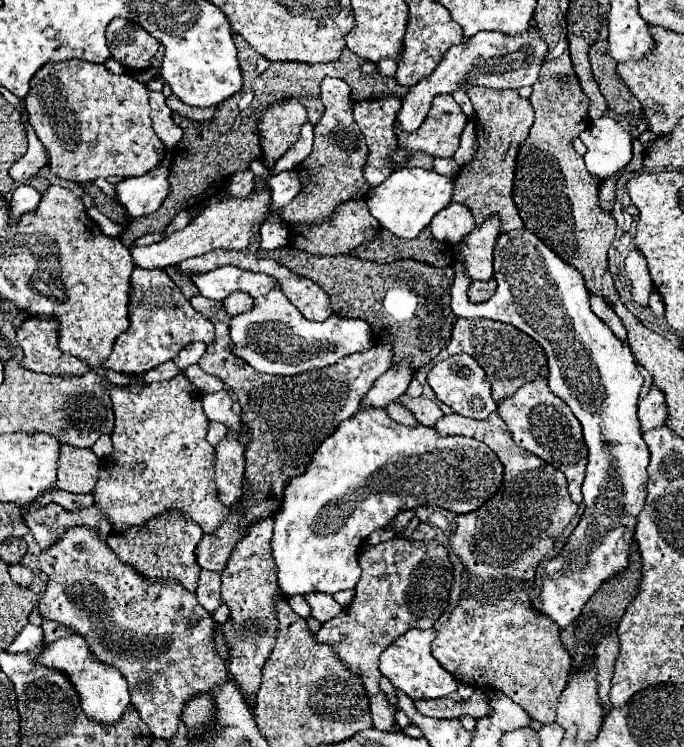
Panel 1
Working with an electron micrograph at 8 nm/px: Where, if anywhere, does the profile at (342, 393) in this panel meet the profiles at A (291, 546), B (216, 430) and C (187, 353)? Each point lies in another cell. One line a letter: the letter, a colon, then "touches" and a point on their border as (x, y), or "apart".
A: touches (309, 461)
B: apart
C: touches (203, 354)

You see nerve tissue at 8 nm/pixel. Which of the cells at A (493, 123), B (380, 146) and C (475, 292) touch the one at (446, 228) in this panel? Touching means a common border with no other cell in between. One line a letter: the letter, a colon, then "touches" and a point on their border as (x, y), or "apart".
A: touches (468, 207)
B: apart
C: apart

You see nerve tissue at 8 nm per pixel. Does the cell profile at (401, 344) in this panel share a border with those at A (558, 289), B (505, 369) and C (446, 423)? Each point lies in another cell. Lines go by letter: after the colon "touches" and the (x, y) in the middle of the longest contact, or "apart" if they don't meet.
A: touches (450, 293)
B: touches (450, 332)
C: apart

